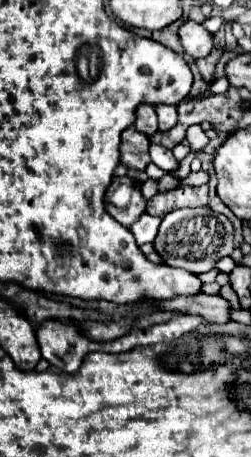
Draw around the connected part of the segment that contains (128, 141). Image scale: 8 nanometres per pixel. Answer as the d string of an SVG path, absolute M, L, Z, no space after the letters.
M129 126L123 130L121 138L121 164L125 164L129 170L145 170L151 162L149 158L149 138L135 130L135 126Z

